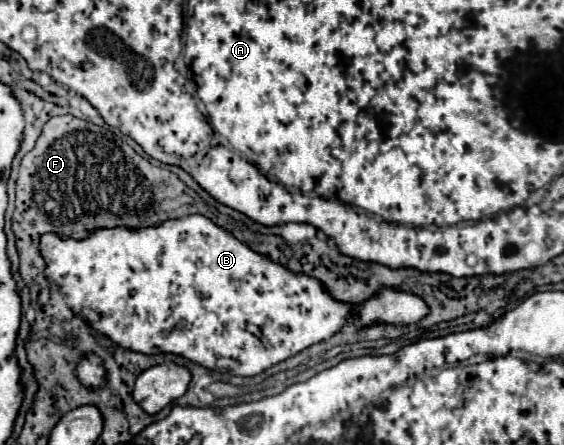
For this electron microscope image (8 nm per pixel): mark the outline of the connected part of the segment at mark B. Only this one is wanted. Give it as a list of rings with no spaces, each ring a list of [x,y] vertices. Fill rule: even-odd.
[[[198,214],[168,220],[156,228],[96,230],[82,242],[62,242],[54,234],[44,234],[40,240],[40,252],[46,260],[46,276],[60,286],[72,310],[76,314],[84,308],[98,310],[100,320],[94,328],[118,346],[144,354],[172,352],[206,368],[214,368],[218,358],[232,358],[240,364],[240,376],[256,376],[300,350],[330,338],[346,322],[348,312],[356,312],[358,326],[370,326],[376,322],[408,326],[428,314],[428,306],[420,296],[392,288],[384,288],[358,308],[336,302],[328,292],[324,292],[316,278],[294,274],[284,266],[274,264],[266,256],[252,252],[230,232]],[[248,324],[260,328],[260,338],[248,332]]]

